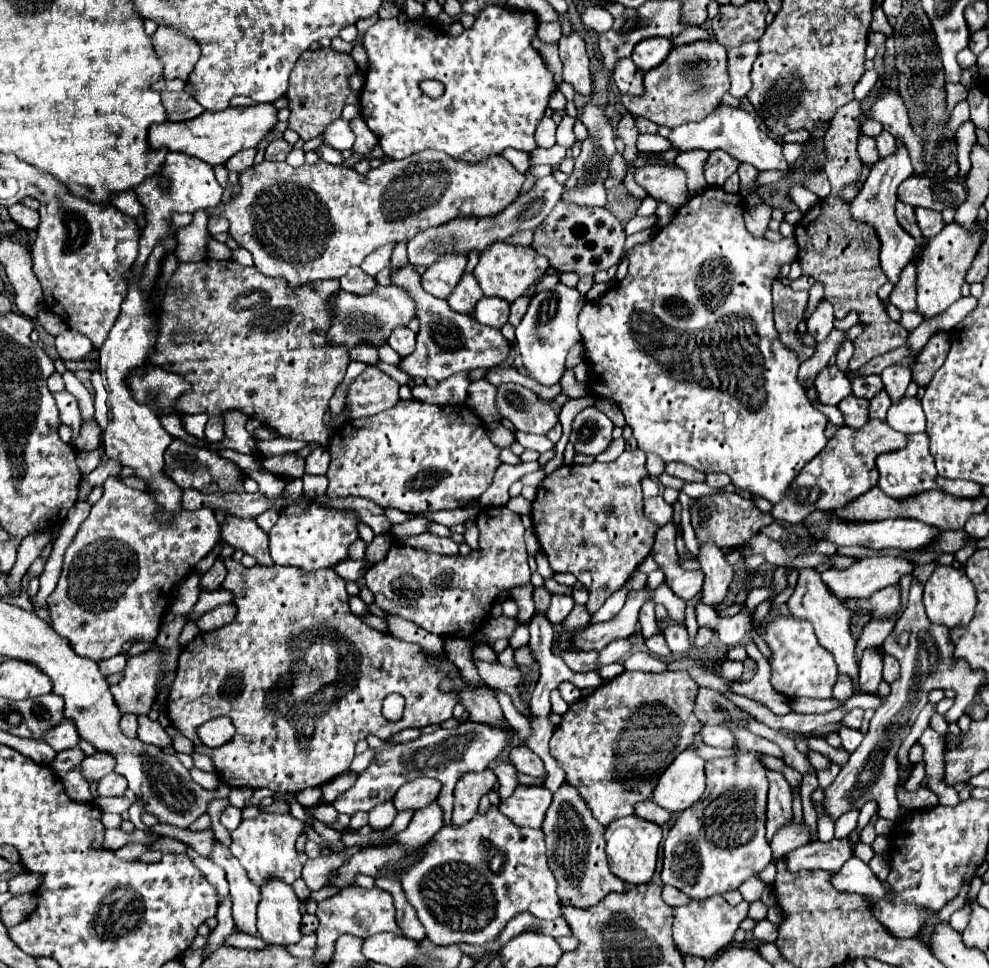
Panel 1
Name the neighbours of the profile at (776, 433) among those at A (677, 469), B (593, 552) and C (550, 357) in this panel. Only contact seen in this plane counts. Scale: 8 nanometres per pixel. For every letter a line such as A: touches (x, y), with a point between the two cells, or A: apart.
A: touches (687, 465)
B: touches (642, 450)
C: touches (577, 321)

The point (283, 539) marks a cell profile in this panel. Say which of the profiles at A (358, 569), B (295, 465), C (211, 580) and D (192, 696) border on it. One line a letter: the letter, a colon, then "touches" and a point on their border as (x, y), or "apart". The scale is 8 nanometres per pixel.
A: touches (339, 562)
B: apart
C: apart
D: touches (301, 568)

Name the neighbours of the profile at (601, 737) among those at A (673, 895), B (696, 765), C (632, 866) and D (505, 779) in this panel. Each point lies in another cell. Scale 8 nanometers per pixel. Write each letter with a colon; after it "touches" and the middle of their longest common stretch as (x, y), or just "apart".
A: apart
B: touches (668, 766)
C: touches (619, 818)
D: apart

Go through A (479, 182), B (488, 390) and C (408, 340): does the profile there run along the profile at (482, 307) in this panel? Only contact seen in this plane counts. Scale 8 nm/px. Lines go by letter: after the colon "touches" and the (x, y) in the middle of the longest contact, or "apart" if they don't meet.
A: apart
B: apart
C: apart

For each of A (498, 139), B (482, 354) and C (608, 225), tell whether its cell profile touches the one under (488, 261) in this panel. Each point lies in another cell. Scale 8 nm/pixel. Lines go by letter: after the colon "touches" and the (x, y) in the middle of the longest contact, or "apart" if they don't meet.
A: apart
B: apart
C: touches (541, 255)

